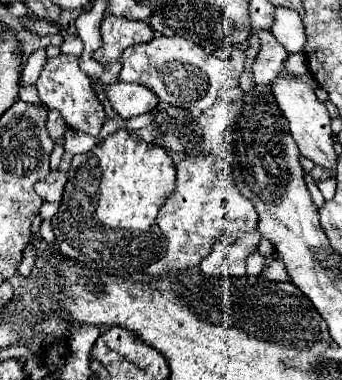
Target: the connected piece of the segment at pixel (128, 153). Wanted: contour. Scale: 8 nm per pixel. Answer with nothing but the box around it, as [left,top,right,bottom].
[52,129,176,279]

